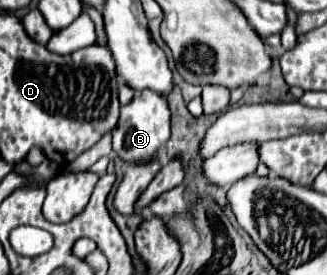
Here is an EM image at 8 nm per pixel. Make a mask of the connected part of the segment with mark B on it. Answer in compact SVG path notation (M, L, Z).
M141 91L129 105L121 107L121 119L113 129L113 151L125 163L151 163L153 159L157 159L161 147L169 141L169 135L167 99L153 91Z

